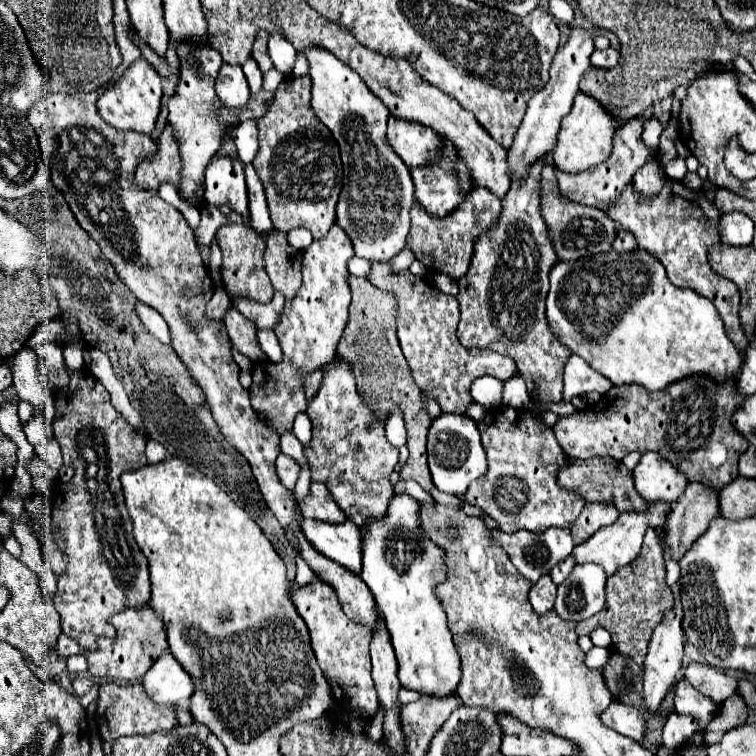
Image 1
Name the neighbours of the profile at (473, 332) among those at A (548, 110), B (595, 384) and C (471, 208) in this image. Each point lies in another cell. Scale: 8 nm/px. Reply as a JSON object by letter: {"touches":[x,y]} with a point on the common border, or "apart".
{"A":{"touches":[530,165]},"B":{"touches":[563,376]},"C":{"touches":[477,237]}}

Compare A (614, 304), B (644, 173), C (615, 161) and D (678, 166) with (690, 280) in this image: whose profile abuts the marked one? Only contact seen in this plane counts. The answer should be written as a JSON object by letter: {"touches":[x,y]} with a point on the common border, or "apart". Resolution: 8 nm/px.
{"A":{"touches":[695,293]},"B":{"touches":[648,197]},"C":{"touches":[619,198]},"D":{"touches":[673,179]}}

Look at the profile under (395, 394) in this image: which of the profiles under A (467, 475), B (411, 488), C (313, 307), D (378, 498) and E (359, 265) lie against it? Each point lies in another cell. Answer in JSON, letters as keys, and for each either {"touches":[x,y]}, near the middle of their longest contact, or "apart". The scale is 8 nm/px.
{"A":{"touches":[426,454]},"B":{"touches":[415,481]},"C":{"touches":[350,302]},"D":{"touches":[360,394]},"E":{"touches":[356,275]}}

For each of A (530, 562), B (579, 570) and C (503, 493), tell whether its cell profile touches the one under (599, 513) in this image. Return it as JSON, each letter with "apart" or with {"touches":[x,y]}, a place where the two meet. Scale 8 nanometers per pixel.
{"A":{"touches":[572,536]},"B":"apart","C":{"touches":[578,515]}}

